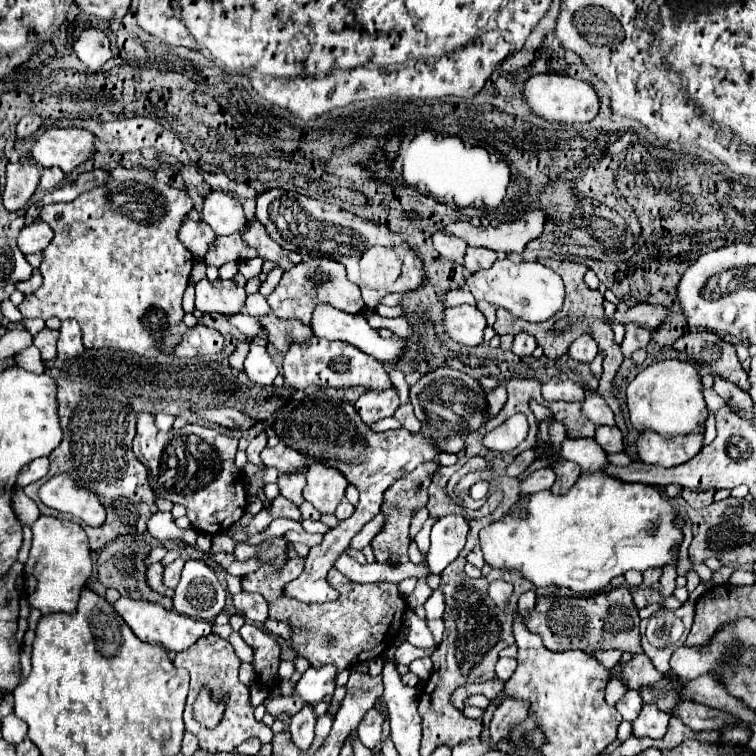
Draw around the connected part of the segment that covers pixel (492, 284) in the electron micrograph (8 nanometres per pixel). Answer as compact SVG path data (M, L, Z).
M508 256L496 260L488 270L474 272L466 284L476 300L486 300L508 310L514 318L528 322L550 320L560 310L560 300L564 300L564 284L554 270L540 262L526 262Z

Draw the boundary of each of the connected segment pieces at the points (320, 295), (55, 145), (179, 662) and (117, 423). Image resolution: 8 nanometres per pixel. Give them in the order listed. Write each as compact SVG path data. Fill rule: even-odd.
M310 258L286 270L282 280L278 282L276 290L268 296L268 304L272 306L274 314L282 320L300 320L302 324L312 322L312 312L318 304L330 304L336 310L348 314L360 314L364 310L364 300L360 288L346 278L346 270L340 262L328 258Z
M48 128L38 136L30 154L42 168L58 166L64 174L70 174L76 166L90 160L96 152L96 136L80 128Z
M208 634L208 636L200 638L196 644L192 644L190 648L186 648L184 652L178 652L174 658L174 666L186 668L190 674L184 722L186 722L186 730L192 732L200 740L202 750L208 750L212 754L234 752L238 748L238 744L242 744L244 740L248 740L252 736L260 738L262 742L272 740L272 730L262 720L254 718L254 706L250 704L250 690L248 690L248 686L244 686L238 680L240 658L236 656L234 646L228 640L220 638L218 634ZM202 688L210 688L210 692L214 692L214 696L218 696L218 700L224 700L224 704L226 704L224 716L218 722L218 726L214 726L214 728L202 726L198 720L194 720L194 714L192 714L192 704L196 702Z
M58 380L56 400L58 400L58 416L60 416L60 428L64 432L64 438L62 438L60 446L54 448L54 452L48 456L50 472L44 476L44 480L28 484L24 488L24 494L40 504L42 514L46 514L46 516L58 514L60 518L72 518L72 516L66 516L66 514L60 514L60 512L48 508L46 504L42 504L42 500L38 496L38 490L46 480L50 480L52 476L58 476L58 474L70 474L78 486L90 488L94 494L98 494L98 498L102 498L102 506L106 510L106 522L102 526L92 528L88 524L82 524L84 532L88 534L92 550L104 548L108 542L116 540L118 536L142 534L146 530L146 520L156 512L156 506L154 506L154 492L148 486L148 470L132 452L132 438L136 434L136 412L128 404L128 398L120 390L114 390L114 388L100 388L100 386L74 384L70 380Z

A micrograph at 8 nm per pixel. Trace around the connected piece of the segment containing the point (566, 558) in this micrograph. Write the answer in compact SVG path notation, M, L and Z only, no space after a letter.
M594 438L566 439L562 444L559 456L563 460L576 462L576 464L582 468L582 472L580 472L576 484L574 484L566 494L552 494L552 490L542 490L542 492L536 492L536 494L528 494L528 498L526 498L526 500L522 502L522 506L520 506L520 510L524 512L522 518L520 518L520 516L510 516L510 514L506 514L504 518L500 518L498 522L492 522L490 526L486 526L486 528L480 532L480 546L482 546L482 552L484 552L484 560L486 560L486 564L488 564L492 570L514 570L514 572L520 572L520 574L522 574L528 582L532 582L536 588L548 588L548 586L554 584L556 588L570 588L572 592L576 592L576 594L580 594L580 596L582 596L584 592L586 592L586 596L592 596L592 594L602 592L602 590L610 584L610 580L612 580L614 576L620 576L620 574L624 574L624 572L628 572L628 570L640 570L640 572L644 572L644 570L650 568L650 566L664 566L664 564L672 564L672 562L676 560L676 552L678 552L680 542L682 542L682 532L680 532L680 528L676 528L676 524L674 524L676 510L672 508L672 504L670 504L654 486L630 484L630 482L622 482L622 480L610 476L610 474L606 472L606 466L610 464L610 462L608 462L608 454L602 450L602 446L600 446Z

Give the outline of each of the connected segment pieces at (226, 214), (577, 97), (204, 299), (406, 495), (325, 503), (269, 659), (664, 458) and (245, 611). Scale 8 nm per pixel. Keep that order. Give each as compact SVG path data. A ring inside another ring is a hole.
M212 192L204 198L204 210L202 220L218 234L218 236L230 236L234 232L244 234L248 228L248 218L244 216L242 204L224 192ZM226 204L226 208L224 208ZM232 204L232 206L228 206Z
M536 74L524 82L522 98L528 108L542 120L552 124L576 124L576 122L590 122L600 108L598 96L590 84L578 78L560 76L560 74Z
M206 278L196 284L196 308L200 312L218 312L224 316L232 316L242 312L246 302L244 288L236 286L232 280L216 280L208 282Z
M430 460L430 462L422 462L420 468L416 468L414 472L410 472L408 476L404 476L402 480L396 480L386 492L384 492L384 502L382 502L382 514L384 514L384 526L382 530L376 534L376 560L378 562L388 562L388 564L400 564L400 562L408 562L408 528L412 522L412 514L420 508L426 506L428 502L428 486L430 480L434 476L434 472L438 470L438 460Z
M310 464L306 470L306 488L304 498L320 512L334 514L346 492L346 478L324 464Z
M246 622L240 628L240 636L254 652L253 667L258 674L258 682L264 686L274 686L278 682L278 664L280 664L280 646L278 642L252 622Z
M702 430L672 440L666 440L654 432L642 432L636 446L642 462L662 468L674 468L698 454L698 450L702 448Z
M242 590L240 594L232 596L232 600L234 600L236 612L246 620L262 624L268 618L268 602L264 600L262 594L250 594Z

